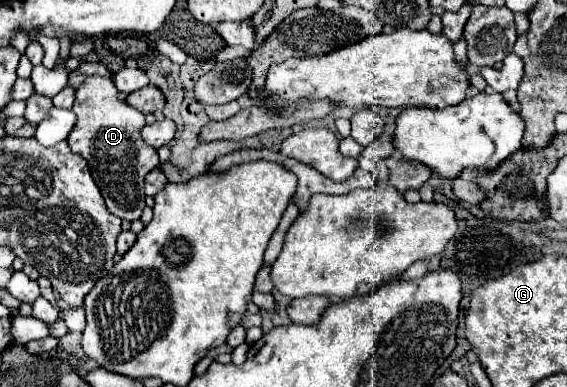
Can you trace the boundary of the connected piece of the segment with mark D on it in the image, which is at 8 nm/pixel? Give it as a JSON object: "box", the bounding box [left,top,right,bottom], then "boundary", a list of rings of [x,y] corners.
{"box":[68,77,160,221],"boundary":[[[88,77],[76,91],[72,111],[78,121],[68,137],[68,145],[88,161],[108,211],[126,221],[140,219],[142,209],[146,207],[144,177],[160,165],[158,153],[140,137],[140,129],[146,125],[144,113],[136,111],[126,101],[120,101],[118,89],[108,77]]]}

